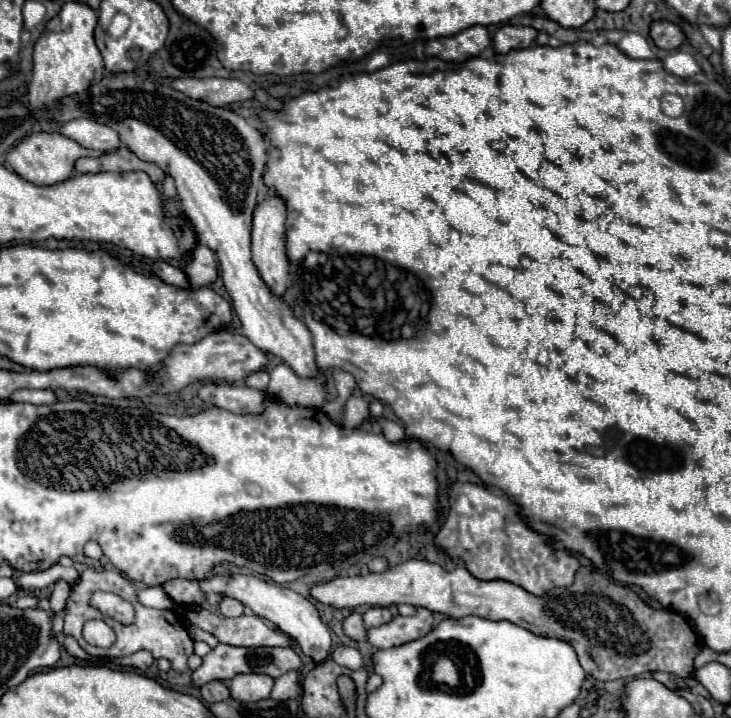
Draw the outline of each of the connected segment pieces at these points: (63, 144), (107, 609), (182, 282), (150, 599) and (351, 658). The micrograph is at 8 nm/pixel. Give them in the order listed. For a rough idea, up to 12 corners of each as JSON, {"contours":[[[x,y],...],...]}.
{"contours":[[[33,133],[7,155],[23,179],[49,187],[81,157],[101,157],[61,133]],[[95,591],[91,605],[121,625],[133,623],[133,605]],[[165,261],[153,263],[153,273],[169,285],[189,287],[183,271]],[[161,587],[139,591],[139,601],[155,609],[177,609]],[[337,645],[331,659],[343,667],[359,669],[361,653],[355,647]]]}

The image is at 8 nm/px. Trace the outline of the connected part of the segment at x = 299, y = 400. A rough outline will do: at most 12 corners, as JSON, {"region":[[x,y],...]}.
{"region":[[289,365],[271,369],[267,393],[287,407],[319,409],[325,375],[299,379]]}

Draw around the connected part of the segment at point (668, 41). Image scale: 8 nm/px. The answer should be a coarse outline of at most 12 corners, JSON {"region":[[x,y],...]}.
{"region":[[655,21],[651,37],[657,47],[679,49],[685,41],[681,27],[669,21]]}

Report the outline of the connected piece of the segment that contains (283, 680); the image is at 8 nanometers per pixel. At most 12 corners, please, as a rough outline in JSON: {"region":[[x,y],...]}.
{"region":[[289,671],[275,679],[271,697],[275,701],[301,695],[299,673]]}

